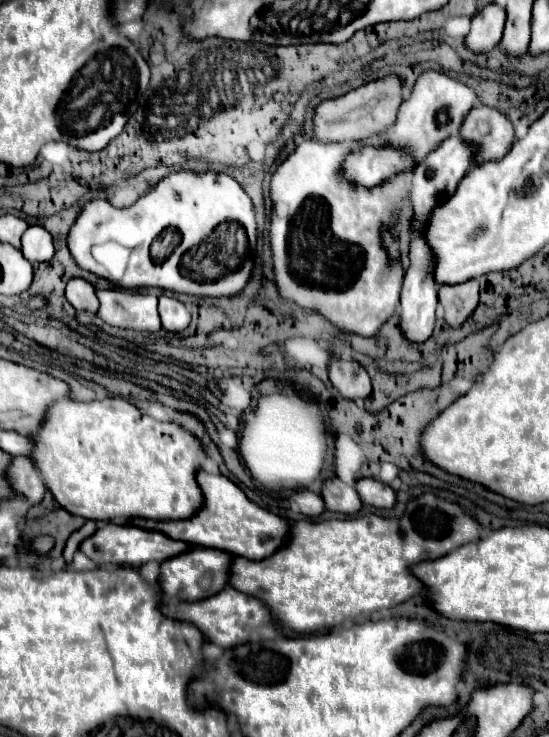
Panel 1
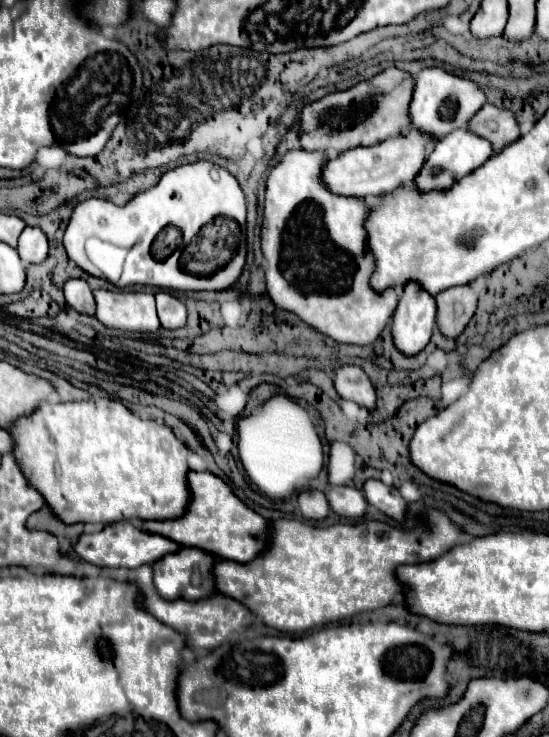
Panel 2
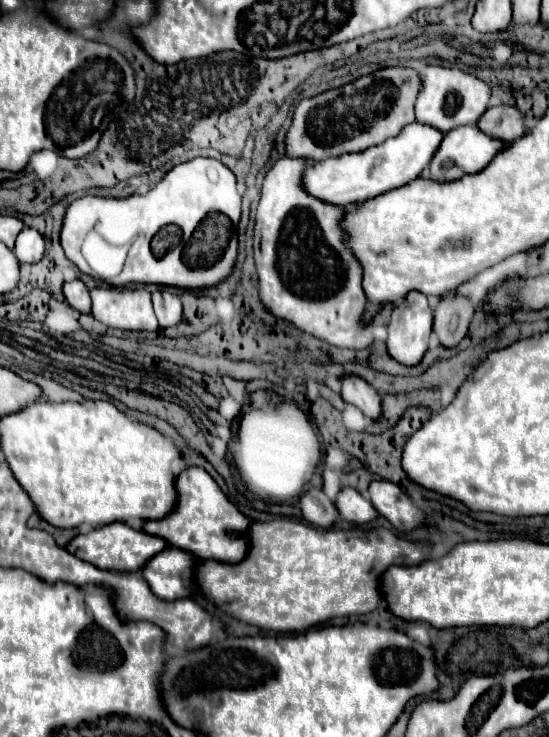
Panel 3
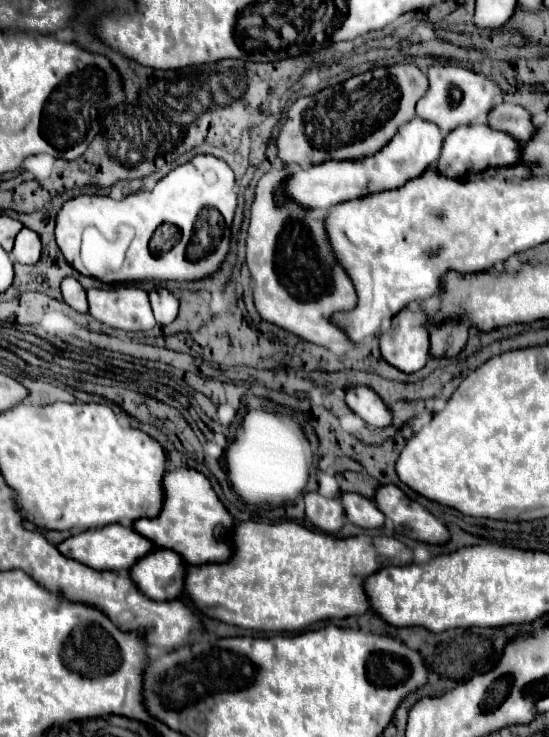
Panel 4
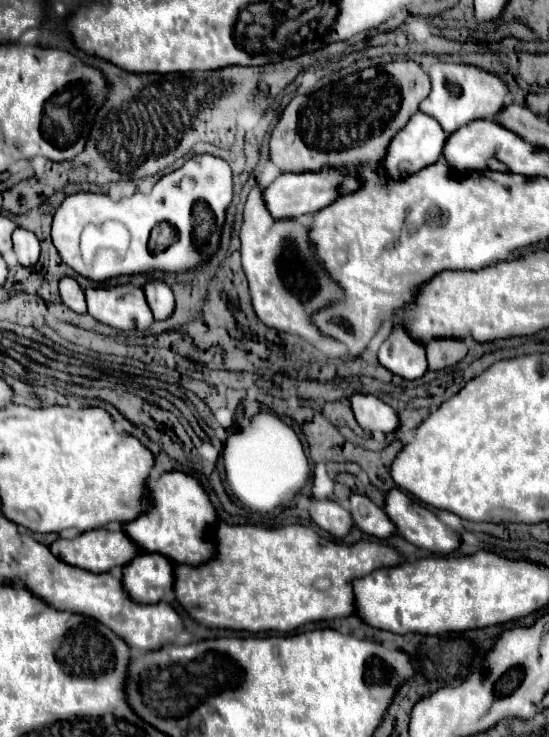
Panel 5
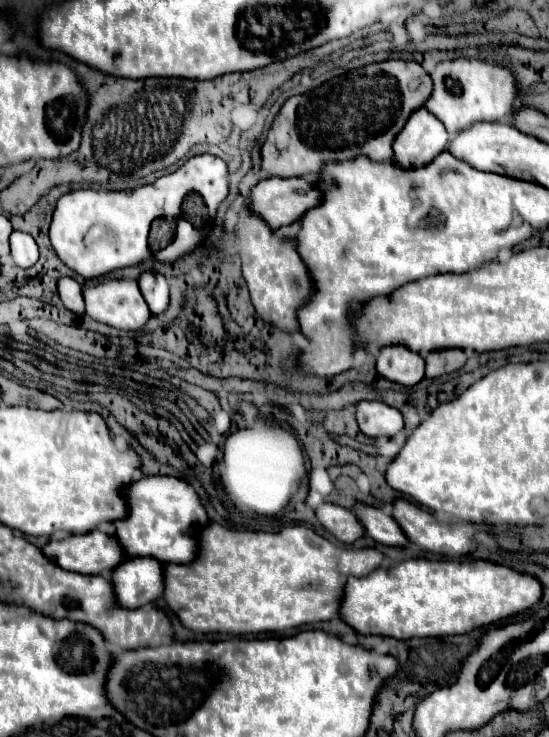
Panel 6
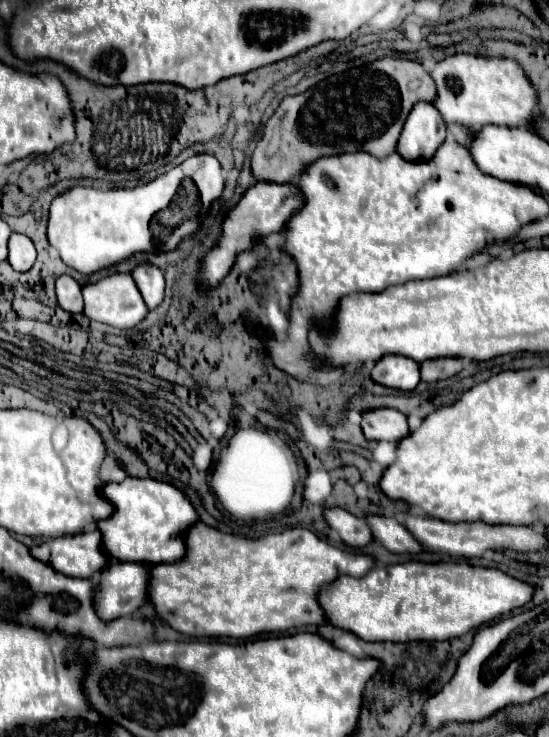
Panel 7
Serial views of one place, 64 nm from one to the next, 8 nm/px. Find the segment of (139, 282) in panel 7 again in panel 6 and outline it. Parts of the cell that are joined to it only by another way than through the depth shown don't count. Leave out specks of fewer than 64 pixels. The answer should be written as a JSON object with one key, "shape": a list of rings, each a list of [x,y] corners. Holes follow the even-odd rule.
{"shape":[[[146,272],[138,278],[138,286],[140,286],[142,296],[154,316],[166,312],[166,308],[170,304],[170,288],[162,274]]]}

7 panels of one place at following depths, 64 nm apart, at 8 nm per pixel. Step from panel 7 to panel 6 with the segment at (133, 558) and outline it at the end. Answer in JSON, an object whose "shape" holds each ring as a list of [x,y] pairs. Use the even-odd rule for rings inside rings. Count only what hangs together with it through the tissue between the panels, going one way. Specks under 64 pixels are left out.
{"shape":[[[142,476],[126,488],[128,518],[116,520],[116,536],[128,558],[152,556],[162,564],[188,564],[196,558],[196,530],[208,524],[206,510],[190,482],[176,476]]]}

